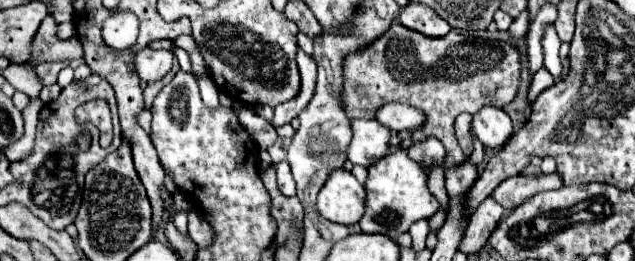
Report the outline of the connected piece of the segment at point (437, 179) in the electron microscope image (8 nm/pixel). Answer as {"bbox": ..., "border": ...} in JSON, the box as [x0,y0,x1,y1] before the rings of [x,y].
{"bbox":[340,20,520,230],"border":[[[394,20],[380,38],[344,56],[342,76],[344,84],[340,100],[348,118],[372,120],[376,110],[388,102],[410,104],[424,112],[424,122],[420,128],[412,130],[412,138],[420,140],[436,136],[444,144],[446,158],[442,164],[432,166],[432,174],[428,176],[428,188],[440,202],[440,210],[430,218],[430,230],[438,230],[444,224],[446,204],[450,202],[444,186],[446,170],[460,166],[466,160],[454,136],[454,120],[458,114],[474,114],[486,104],[502,108],[512,102],[520,82],[518,48],[510,42],[462,36],[454,30],[442,38],[428,38]]]}

